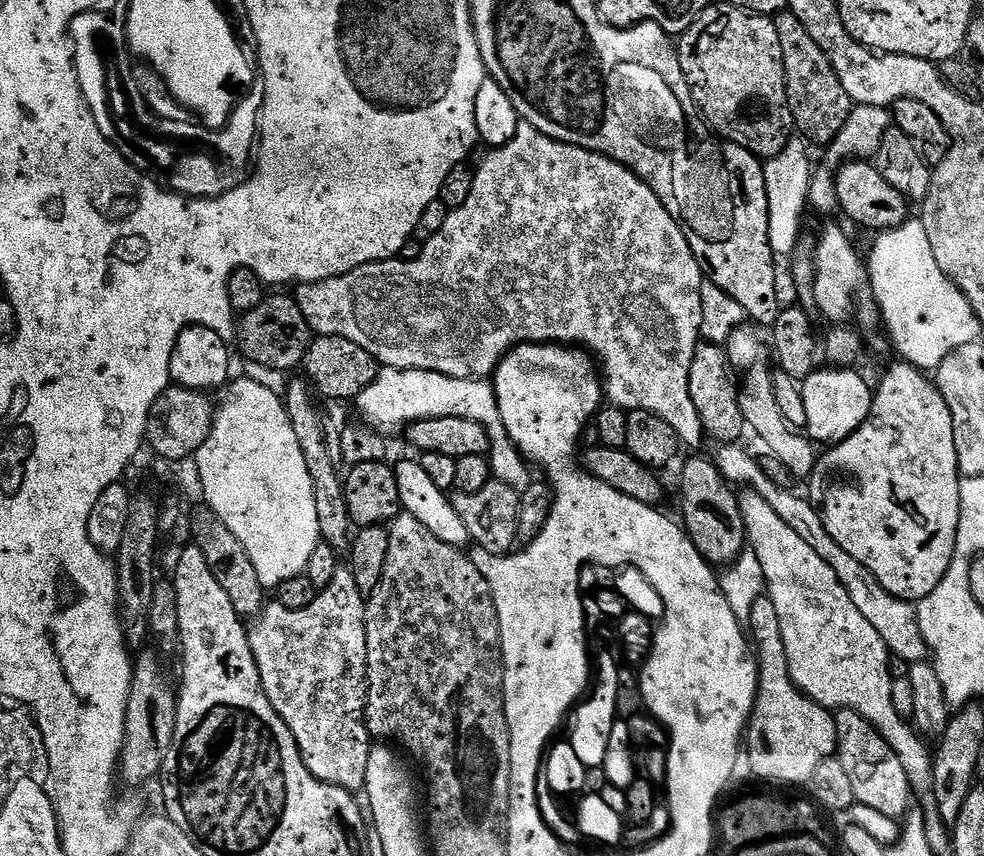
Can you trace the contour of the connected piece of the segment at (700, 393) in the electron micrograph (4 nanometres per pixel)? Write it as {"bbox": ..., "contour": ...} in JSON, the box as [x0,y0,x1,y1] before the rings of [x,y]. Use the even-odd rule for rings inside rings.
{"bbox":[690,342,746,445],"contour":[[[701,342],[696,345],[694,358],[690,362],[690,398],[698,418],[702,418],[705,437],[717,440],[717,445],[735,444],[746,432],[744,415],[740,410],[740,394],[737,381],[732,381],[733,369],[728,363],[728,353],[721,345]]]}

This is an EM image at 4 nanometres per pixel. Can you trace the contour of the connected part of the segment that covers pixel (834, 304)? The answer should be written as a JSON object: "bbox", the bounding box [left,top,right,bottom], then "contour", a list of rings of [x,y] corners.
{"bbox":[812,228,881,328],"contour":[[[828,228],[821,234],[820,241],[816,244],[816,252],[812,256],[812,267],[815,269],[812,282],[812,293],[816,299],[814,308],[826,319],[832,320],[828,322],[836,326],[843,325],[847,321],[844,319],[851,314],[852,307],[856,307],[857,325],[865,324],[872,328],[881,323],[880,309],[872,296],[865,261],[856,253],[851,238],[842,229]]]}

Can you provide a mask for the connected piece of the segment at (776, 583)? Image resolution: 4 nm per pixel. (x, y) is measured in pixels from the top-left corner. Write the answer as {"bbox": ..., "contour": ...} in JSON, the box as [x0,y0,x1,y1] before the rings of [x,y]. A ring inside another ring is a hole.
{"bbox":[738,490,933,794],"contour":[[[744,490],[738,496],[740,514],[744,523],[744,539],[750,551],[757,556],[765,575],[766,595],[770,602],[774,602],[774,610],[778,614],[778,626],[782,626],[782,646],[786,646],[786,662],[790,666],[790,678],[794,686],[802,694],[806,694],[814,702],[818,702],[829,710],[854,710],[854,714],[862,714],[882,738],[898,754],[902,760],[902,770],[908,775],[912,783],[913,793],[924,794],[932,791],[932,757],[933,753],[927,748],[925,741],[918,735],[915,727],[905,717],[894,710],[892,697],[892,682],[894,673],[888,665],[890,653],[886,642],[882,642],[882,634],[866,622],[866,618],[850,602],[850,594],[846,594],[846,586],[838,582],[838,574],[830,570],[830,566],[812,549],[807,542],[802,542],[772,507],[765,500],[751,490]]]}

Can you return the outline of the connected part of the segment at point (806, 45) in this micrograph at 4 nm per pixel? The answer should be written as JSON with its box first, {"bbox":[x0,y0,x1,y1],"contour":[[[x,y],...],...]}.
{"bbox":[775,10,854,146],"contour":[[[785,10],[775,17],[775,21],[782,42],[784,85],[795,131],[800,131],[816,144],[827,146],[838,130],[846,126],[846,118],[852,113],[854,101],[848,97],[846,90],[842,90],[838,74],[834,74],[832,63],[828,61],[828,53],[812,41],[810,34],[806,34],[795,14]]]}

